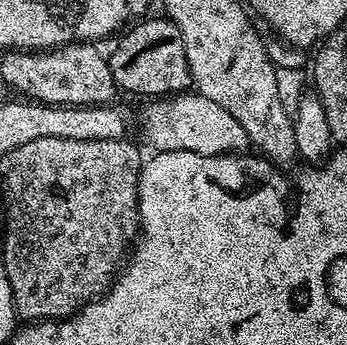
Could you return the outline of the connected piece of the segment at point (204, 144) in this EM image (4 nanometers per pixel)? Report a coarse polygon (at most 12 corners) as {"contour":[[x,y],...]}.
{"contour":[[195,90],[156,98],[138,120],[156,152],[240,154],[248,135]]}

